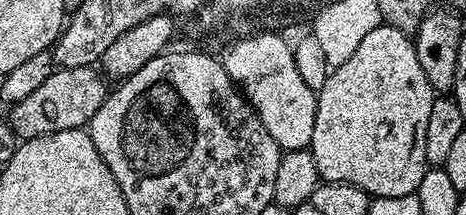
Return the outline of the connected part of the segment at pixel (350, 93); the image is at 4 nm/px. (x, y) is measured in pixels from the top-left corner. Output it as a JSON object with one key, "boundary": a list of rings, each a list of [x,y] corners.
{"boundary":[[[381,24],[369,32],[354,56],[346,64],[335,67],[316,95],[314,136],[311,151],[314,164],[325,182],[345,182],[362,188],[373,199],[397,198],[415,194],[422,176],[429,169],[426,160],[426,120],[434,91],[422,64],[418,64],[415,41],[398,28]]]}

